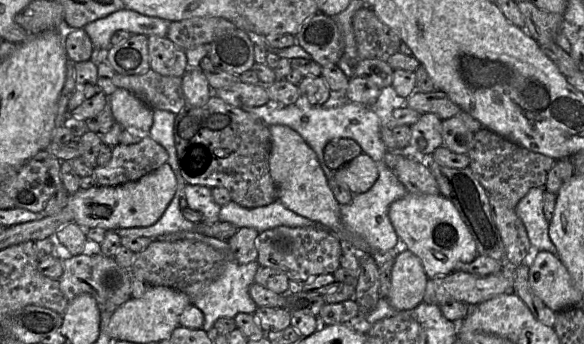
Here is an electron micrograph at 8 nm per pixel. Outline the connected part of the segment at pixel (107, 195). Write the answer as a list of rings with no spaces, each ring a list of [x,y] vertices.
[[[168,163],[142,178],[118,186],[95,185],[69,196],[74,222],[83,229],[94,227],[112,231],[118,228],[150,226],[165,212],[177,190],[177,178]]]

